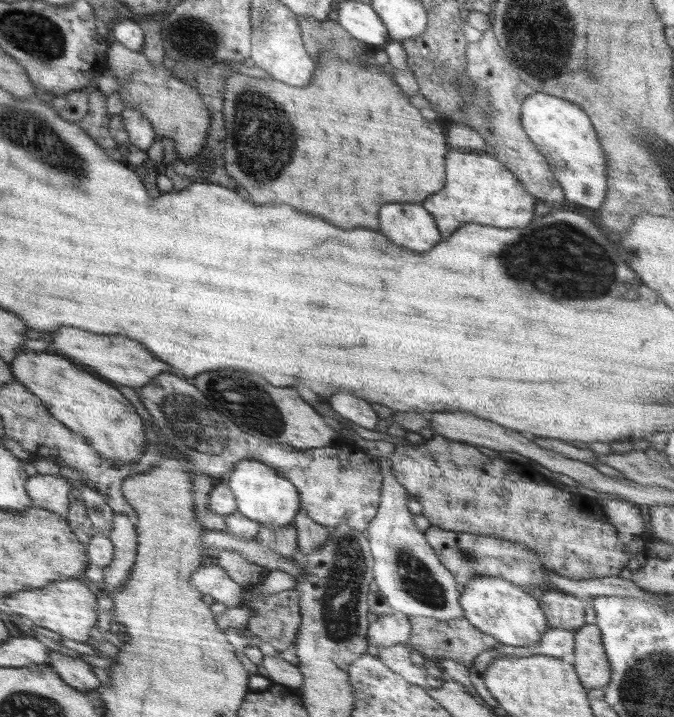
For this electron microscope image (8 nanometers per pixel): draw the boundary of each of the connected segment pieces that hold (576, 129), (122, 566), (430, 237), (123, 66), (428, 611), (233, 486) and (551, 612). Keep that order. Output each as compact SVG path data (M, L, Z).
M534 92L524 99L523 129L551 166L555 179L570 202L597 209L606 198L606 155L598 144L596 130L592 128L584 110L574 102L542 92Z
M115 512L113 527L108 537L113 544L113 559L103 569L104 579L98 588L104 594L121 589L129 579L128 575L135 561L138 544L133 517Z
M384 204L378 218L380 232L404 248L426 252L441 241L435 218L420 204Z
M111 41L106 51L105 64L120 80L121 88L114 93L123 98L125 107L136 107L150 121L158 136L172 141L180 161L190 162L199 156L206 144L211 114L196 88L180 81L164 66L163 61L151 63L143 52L130 50L118 42Z
M379 458L379 467L381 468L381 472L383 473L382 479L382 486L380 494L380 510L376 513L376 516L369 522L369 525L366 528L367 537L369 540L371 555L374 557L374 564L373 564L373 580L376 582L379 588L379 592L384 595L384 598L388 601L388 604L393 608L394 612L401 612L404 613L408 617L430 617L430 618L437 618L441 621L451 621L452 619L463 618L464 613L462 607L459 603L459 596L461 593L461 586L459 583L456 582L454 575L440 562L438 555L434 552L434 549L427 543L425 539L424 532L413 523L413 514L409 513L408 506L408 499L410 499L409 494L406 492L404 486L398 482L395 477L392 475L392 470L389 470L390 462L387 462L386 458Z
M246 459L237 462L234 470L224 480L235 497L236 510L246 518L259 522L262 527L278 530L290 525L296 513L301 510L300 492L296 490L295 483L276 474L276 470L258 460Z
M549 588L544 592L539 603L550 628L577 631L586 624L584 622L586 603L580 597Z

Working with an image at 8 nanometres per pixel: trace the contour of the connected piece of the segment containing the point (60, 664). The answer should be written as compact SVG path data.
M52 652L48 664L68 686L80 692L95 690L102 684L94 675L91 665L80 658Z

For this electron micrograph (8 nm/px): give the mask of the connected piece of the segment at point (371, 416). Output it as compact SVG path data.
M342 392L329 398L327 402L336 414L340 414L356 426L371 431L381 428L382 420L376 415L371 404L358 396L354 397L352 394Z

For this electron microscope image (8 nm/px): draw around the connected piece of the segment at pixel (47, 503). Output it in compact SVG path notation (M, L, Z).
M38 474L29 479L26 489L35 507L48 510L60 516L66 516L73 499L72 493L70 493L71 485L61 475Z

